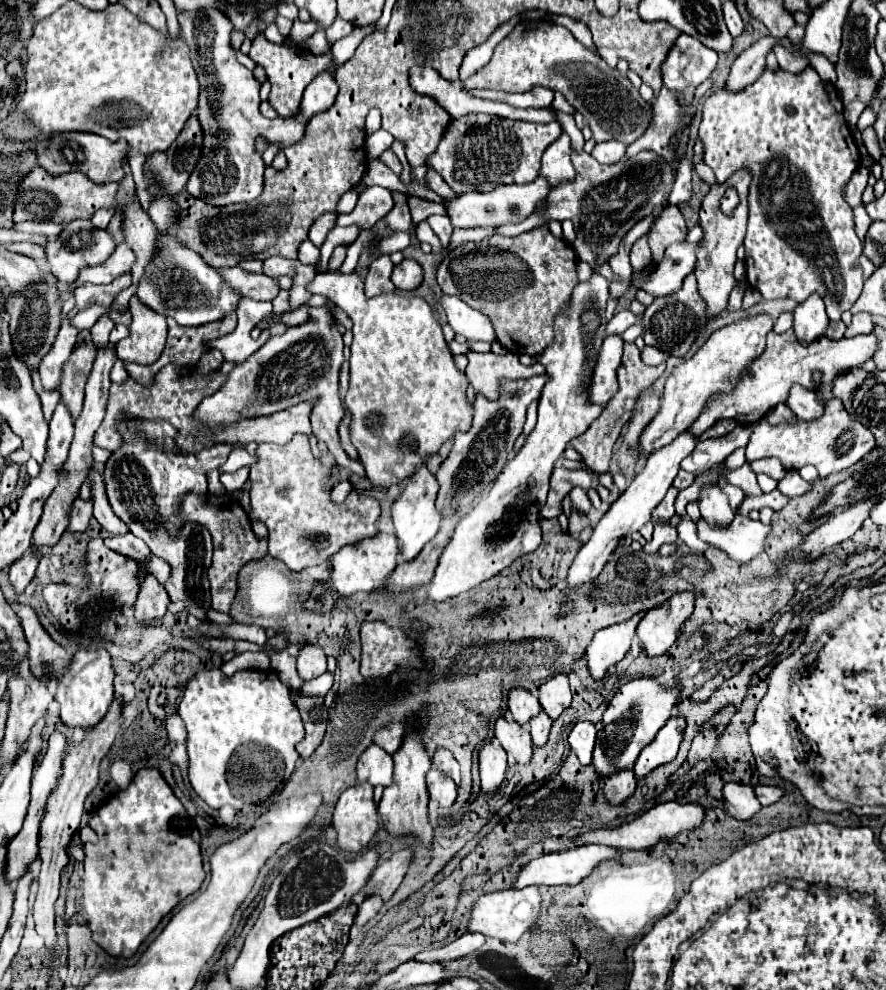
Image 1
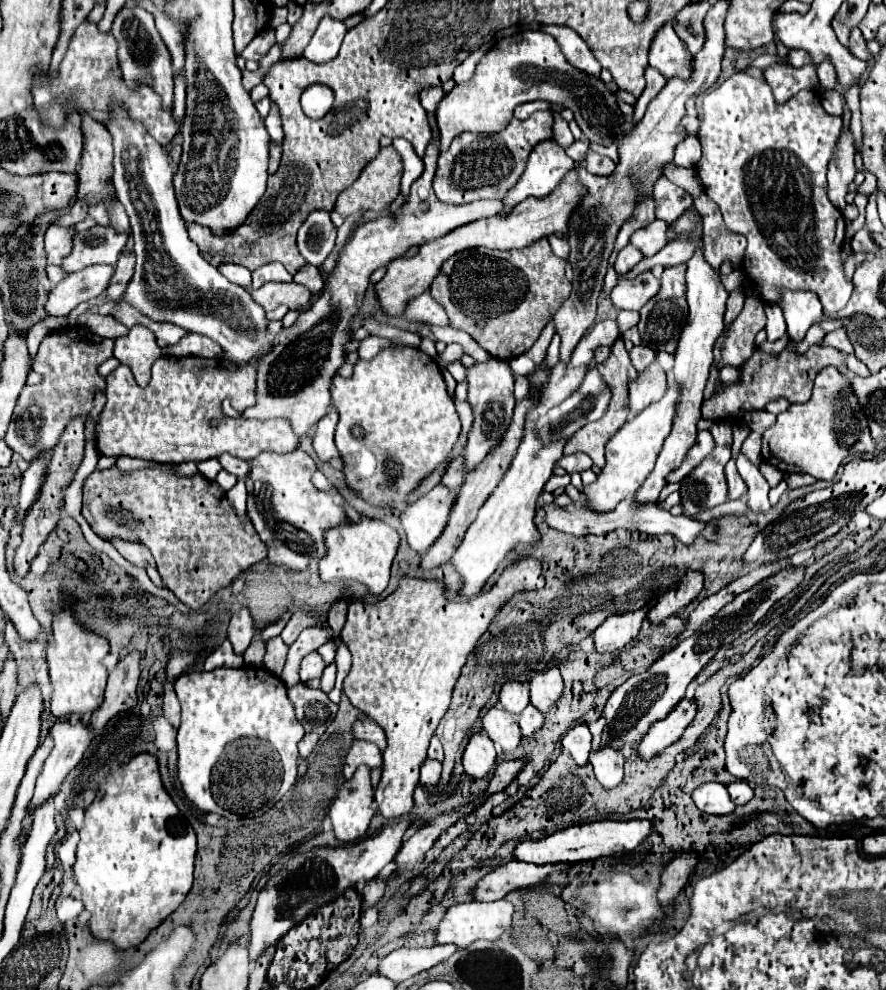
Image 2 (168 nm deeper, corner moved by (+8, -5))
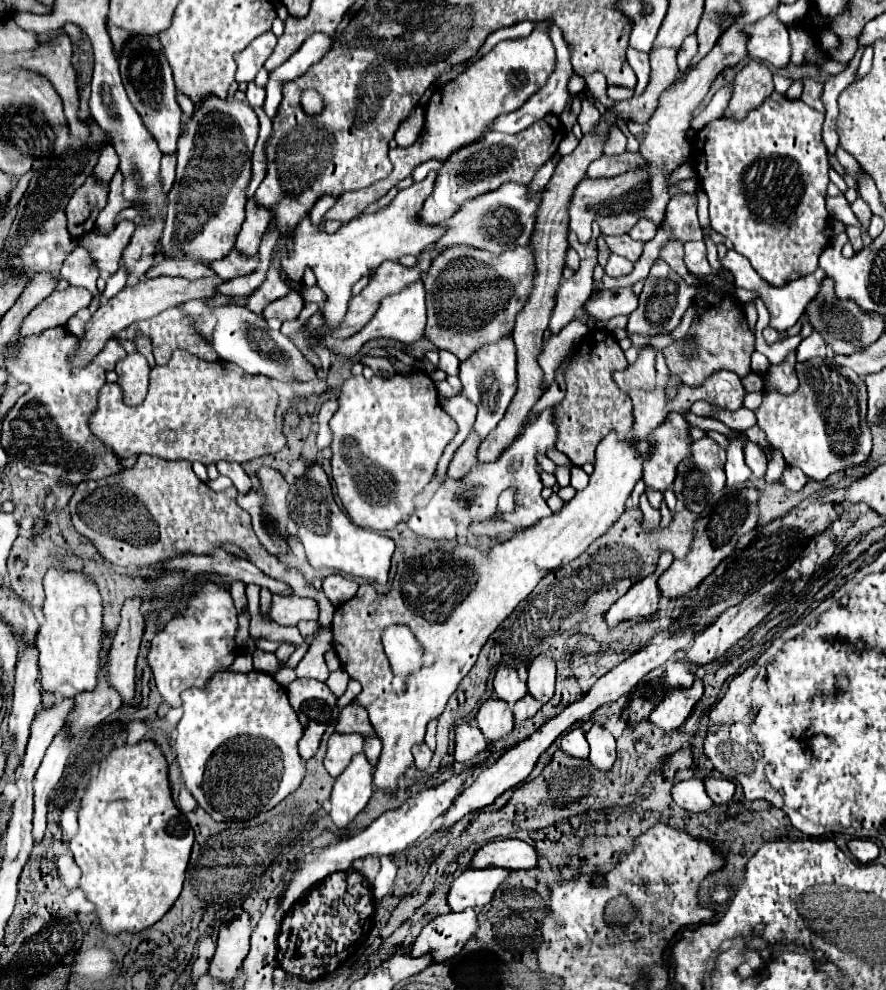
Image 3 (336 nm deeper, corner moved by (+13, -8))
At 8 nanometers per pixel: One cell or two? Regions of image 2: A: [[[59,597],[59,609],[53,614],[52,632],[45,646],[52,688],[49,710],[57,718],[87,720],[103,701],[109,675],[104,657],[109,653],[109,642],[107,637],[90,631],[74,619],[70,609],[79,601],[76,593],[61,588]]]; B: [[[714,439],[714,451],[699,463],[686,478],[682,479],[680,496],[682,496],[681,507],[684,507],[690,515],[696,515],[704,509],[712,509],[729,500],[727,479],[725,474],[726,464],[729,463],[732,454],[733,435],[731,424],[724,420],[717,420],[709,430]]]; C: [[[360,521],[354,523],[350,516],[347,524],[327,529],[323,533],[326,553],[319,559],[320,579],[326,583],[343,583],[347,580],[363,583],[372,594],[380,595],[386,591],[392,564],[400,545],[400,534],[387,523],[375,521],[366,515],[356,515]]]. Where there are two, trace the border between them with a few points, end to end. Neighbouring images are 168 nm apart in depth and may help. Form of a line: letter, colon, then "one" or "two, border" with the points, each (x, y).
A: one
B: one
C: one

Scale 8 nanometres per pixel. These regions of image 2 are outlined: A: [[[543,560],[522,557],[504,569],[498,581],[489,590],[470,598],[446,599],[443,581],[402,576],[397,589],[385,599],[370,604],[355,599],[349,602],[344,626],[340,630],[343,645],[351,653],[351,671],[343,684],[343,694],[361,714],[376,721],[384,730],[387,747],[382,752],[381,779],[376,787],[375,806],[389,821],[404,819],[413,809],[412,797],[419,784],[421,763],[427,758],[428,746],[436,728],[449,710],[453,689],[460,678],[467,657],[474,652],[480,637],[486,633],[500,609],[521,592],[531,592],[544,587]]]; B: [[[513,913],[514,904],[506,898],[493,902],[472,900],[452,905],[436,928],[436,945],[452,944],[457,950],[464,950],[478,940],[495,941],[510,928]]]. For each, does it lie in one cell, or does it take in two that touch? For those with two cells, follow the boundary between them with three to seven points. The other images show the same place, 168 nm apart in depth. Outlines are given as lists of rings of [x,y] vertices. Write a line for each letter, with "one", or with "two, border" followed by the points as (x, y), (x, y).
A: one
B: one

